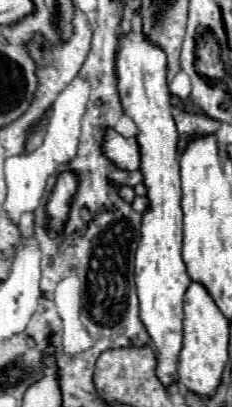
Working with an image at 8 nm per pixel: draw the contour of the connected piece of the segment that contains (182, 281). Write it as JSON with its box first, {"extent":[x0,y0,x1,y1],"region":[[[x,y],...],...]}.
{"extent":[116,17,190,389],"region":[[[140,17],[130,19],[130,31],[124,35],[116,57],[118,93],[128,117],[138,125],[138,143],[142,151],[140,171],[148,187],[150,209],[142,215],[142,237],[136,251],[136,287],[140,299],[140,319],[156,351],[156,377],[168,389],[176,383],[178,357],[182,349],[182,303],[190,287],[190,277],[182,261],[182,209],[180,209],[180,165],[176,153],[176,125],[172,121],[172,99],[166,85],[166,55],[150,45],[142,35]]]}

